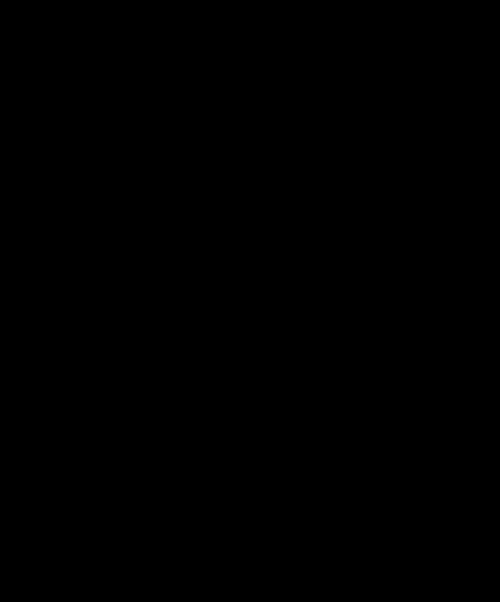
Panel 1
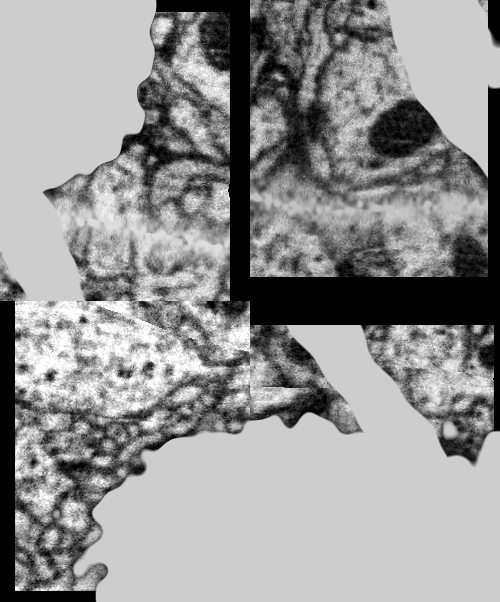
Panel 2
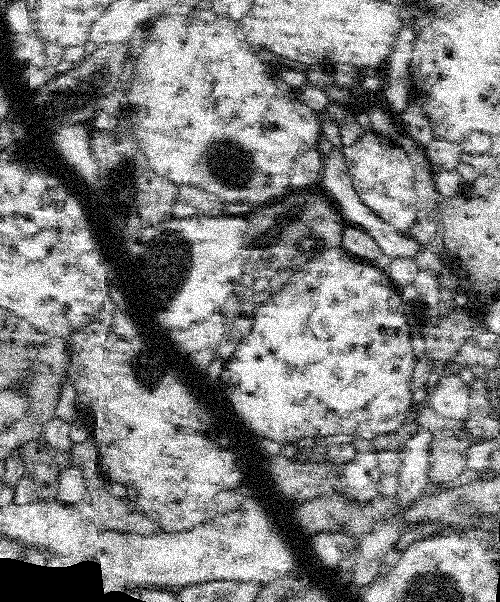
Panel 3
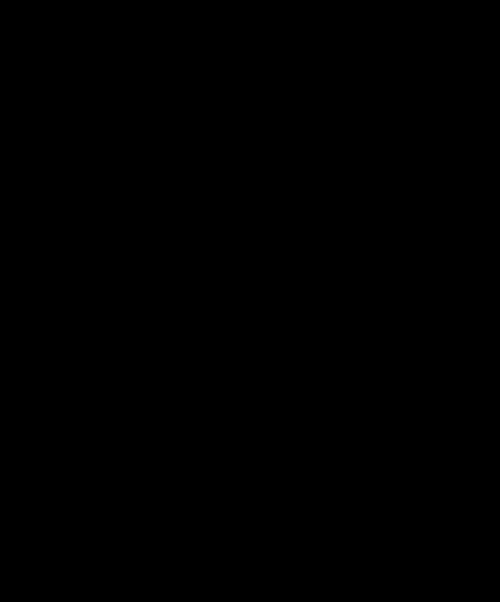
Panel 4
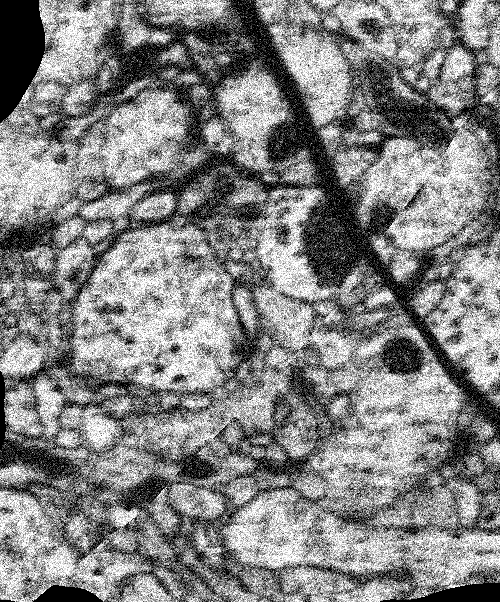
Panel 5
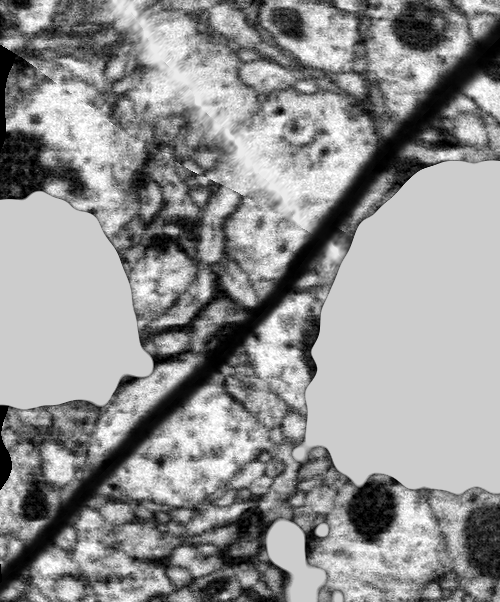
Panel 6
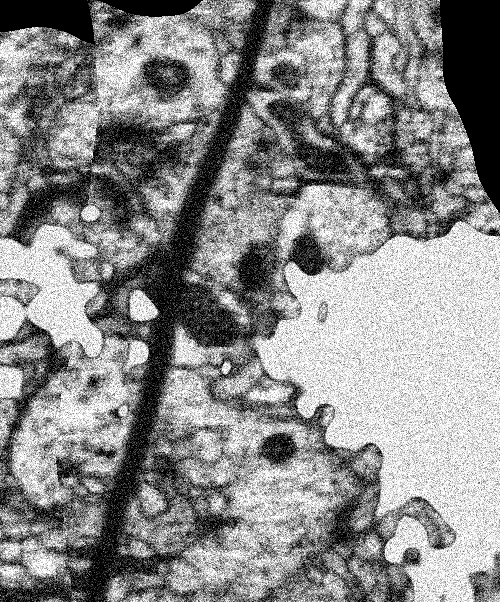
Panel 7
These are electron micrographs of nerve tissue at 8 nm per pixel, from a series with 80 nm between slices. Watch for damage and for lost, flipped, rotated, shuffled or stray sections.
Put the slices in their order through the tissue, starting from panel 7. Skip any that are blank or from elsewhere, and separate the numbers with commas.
7, 5, 3, 6, 2

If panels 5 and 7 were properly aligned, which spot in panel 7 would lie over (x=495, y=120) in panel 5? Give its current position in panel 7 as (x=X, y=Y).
(x=393, y=193)

